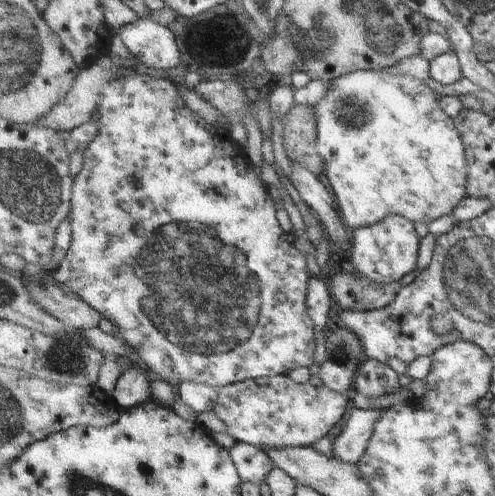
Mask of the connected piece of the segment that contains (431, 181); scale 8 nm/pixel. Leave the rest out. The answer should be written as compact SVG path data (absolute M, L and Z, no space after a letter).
M361 70L352 74L335 78L324 102L316 108L318 117L318 152L326 160L326 168L323 171L333 193L337 196L337 207L340 209L344 224L348 225L350 231L366 228L386 220L389 216L401 216L411 222L420 222L425 225L440 220L443 216L451 214L453 208L457 207L468 196L468 164L465 155L463 138L444 109L440 108L440 98L443 95L433 92L425 80L420 80L408 75L397 75L382 71Z

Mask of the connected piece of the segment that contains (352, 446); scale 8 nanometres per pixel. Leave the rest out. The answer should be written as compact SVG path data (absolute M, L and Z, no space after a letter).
M352 407L347 423L332 442L332 451L340 462L357 465L366 454L375 424L382 418L382 410L359 410Z

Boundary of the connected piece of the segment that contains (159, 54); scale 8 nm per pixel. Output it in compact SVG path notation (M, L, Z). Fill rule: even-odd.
M139 17L136 22L124 25L118 36L143 66L169 70L181 65L173 32L149 17Z

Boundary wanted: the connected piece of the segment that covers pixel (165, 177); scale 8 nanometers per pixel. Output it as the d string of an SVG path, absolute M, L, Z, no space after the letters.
M147 74L118 77L101 89L95 122L98 136L84 150L84 168L74 178L73 201L68 215L72 228L70 248L54 270L54 279L118 327L119 336L131 346L137 362L147 369L153 380L166 381L171 386L192 381L219 390L221 386L248 379L288 375L297 368L313 366L314 360L321 355L323 340L307 305L310 281L313 280L309 276L309 264L305 254L294 246L290 234L285 234L281 228L276 202L268 192L268 182L255 174L246 148L229 137L212 133L207 122L187 106L172 80Z

